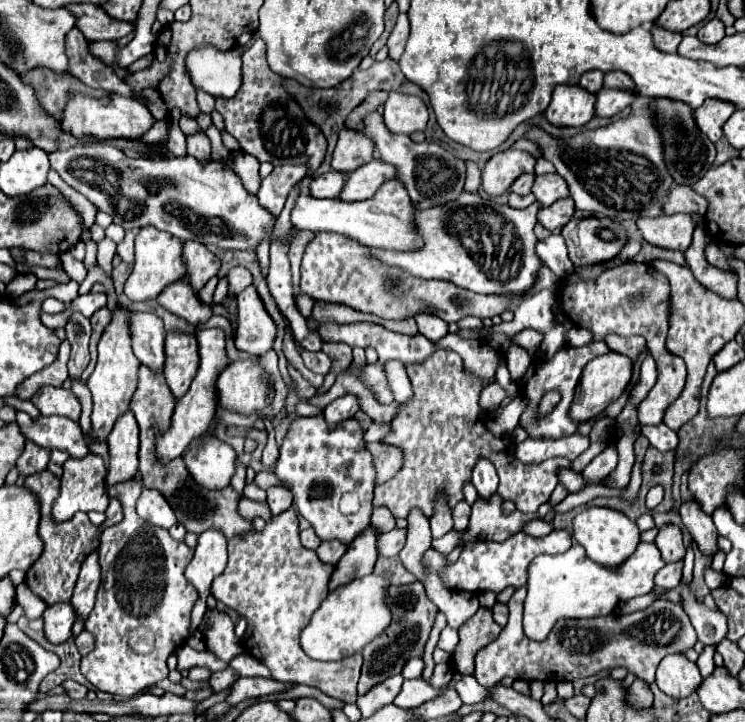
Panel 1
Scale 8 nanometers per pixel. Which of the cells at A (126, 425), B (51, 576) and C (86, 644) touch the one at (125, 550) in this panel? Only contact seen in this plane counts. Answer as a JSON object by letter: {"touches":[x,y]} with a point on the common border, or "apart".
{"A":{"touches":[122,482]},"B":{"touches":[98,541]},"C":{"touches":[93,641]}}

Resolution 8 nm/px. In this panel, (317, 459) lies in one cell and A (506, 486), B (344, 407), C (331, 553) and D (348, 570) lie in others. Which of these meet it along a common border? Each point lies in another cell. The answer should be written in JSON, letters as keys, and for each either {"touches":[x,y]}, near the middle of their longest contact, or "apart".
{"A":{"touches":[374,496]},"B":{"touches":[337,423]},"C":{"touches":[336,539]},"D":{"touches":[359,533]}}

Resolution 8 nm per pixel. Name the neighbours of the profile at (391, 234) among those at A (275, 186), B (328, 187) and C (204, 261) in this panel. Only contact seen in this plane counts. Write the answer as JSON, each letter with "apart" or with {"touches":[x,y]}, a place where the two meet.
{"A":{"touches":[300,178]},"B":{"touches":[315,195]},"C":"apart"}

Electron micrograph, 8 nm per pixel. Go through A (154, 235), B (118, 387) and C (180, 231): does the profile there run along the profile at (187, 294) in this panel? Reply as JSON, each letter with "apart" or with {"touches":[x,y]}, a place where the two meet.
{"A":{"touches":[168,286]},"B":"apart","C":"apart"}

